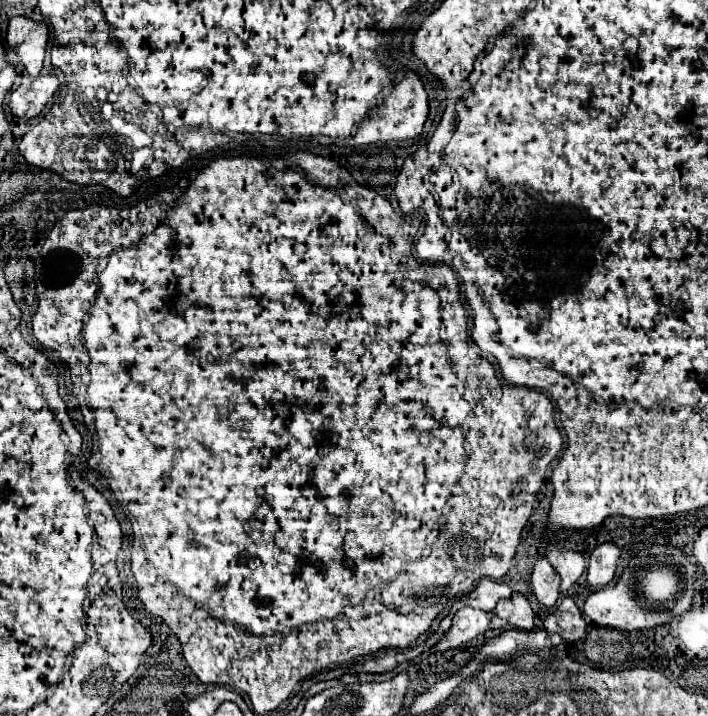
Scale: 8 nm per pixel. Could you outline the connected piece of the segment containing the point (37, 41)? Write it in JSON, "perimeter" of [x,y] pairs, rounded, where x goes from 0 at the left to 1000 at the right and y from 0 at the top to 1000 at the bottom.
{"perimeter":[[[21,21],[13,27],[7,57],[24,74],[38,102],[47,108],[52,108],[61,94],[66,54],[66,35],[61,29],[49,29],[35,21]]]}

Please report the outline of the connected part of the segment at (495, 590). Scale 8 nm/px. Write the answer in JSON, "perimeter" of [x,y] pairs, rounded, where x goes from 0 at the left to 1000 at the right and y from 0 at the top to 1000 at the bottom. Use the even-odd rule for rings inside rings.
{"perimeter":[[[679,811],[674,817],[671,825],[665,825],[657,834],[657,845],[668,848],[668,851],[682,851],[682,853],[696,853],[705,837],[719,837],[722,834],[722,820],[713,814],[702,814],[702,811]]]}

